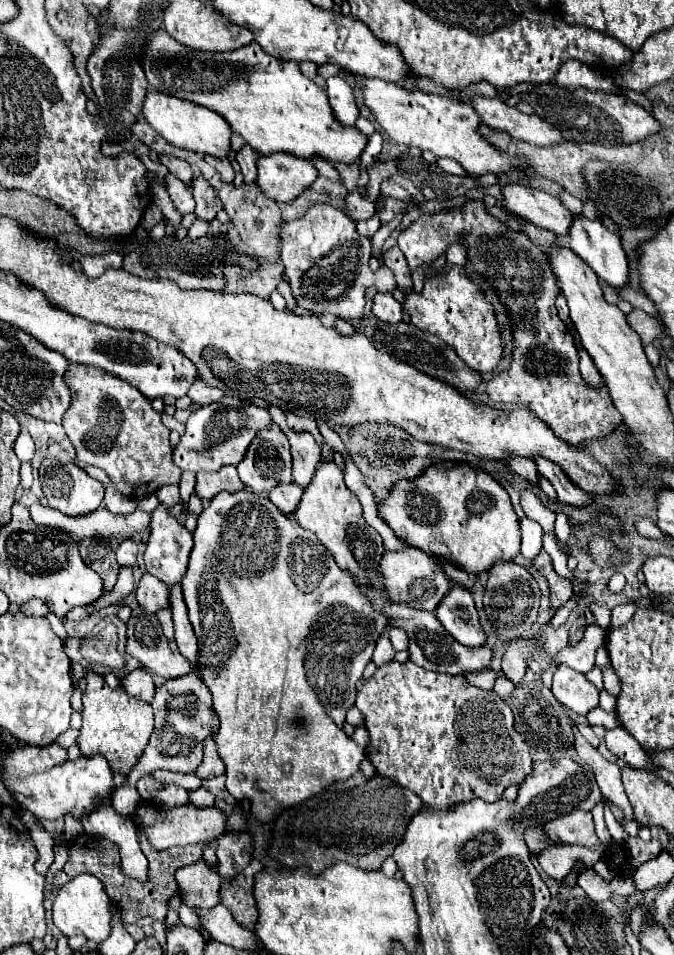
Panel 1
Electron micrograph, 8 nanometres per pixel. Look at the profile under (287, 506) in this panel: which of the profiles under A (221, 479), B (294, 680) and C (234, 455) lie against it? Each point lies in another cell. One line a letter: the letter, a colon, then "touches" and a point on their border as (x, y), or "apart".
A: apart
B: touches (276, 505)
C: apart

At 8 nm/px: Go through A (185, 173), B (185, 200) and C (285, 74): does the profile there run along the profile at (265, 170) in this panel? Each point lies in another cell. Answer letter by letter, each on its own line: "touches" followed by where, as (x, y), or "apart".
A: apart
B: apart
C: touches (286, 152)

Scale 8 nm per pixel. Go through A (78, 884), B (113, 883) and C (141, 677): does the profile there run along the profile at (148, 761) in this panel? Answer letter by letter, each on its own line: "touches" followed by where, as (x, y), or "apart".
A: apart
B: apart
C: touches (153, 695)

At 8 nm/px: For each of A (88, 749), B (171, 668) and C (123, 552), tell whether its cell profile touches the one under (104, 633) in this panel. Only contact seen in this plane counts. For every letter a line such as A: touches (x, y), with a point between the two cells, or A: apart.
A: touches (95, 672)
B: touches (125, 648)
C: apart

